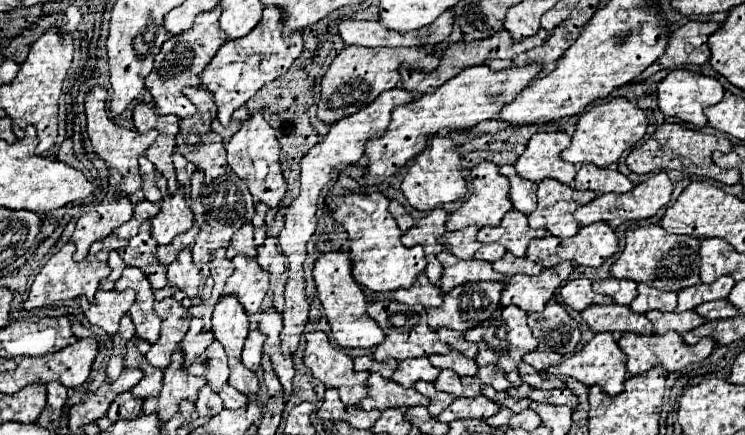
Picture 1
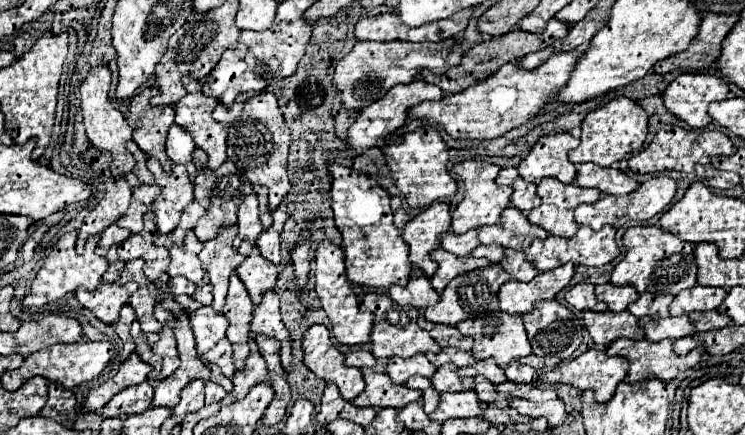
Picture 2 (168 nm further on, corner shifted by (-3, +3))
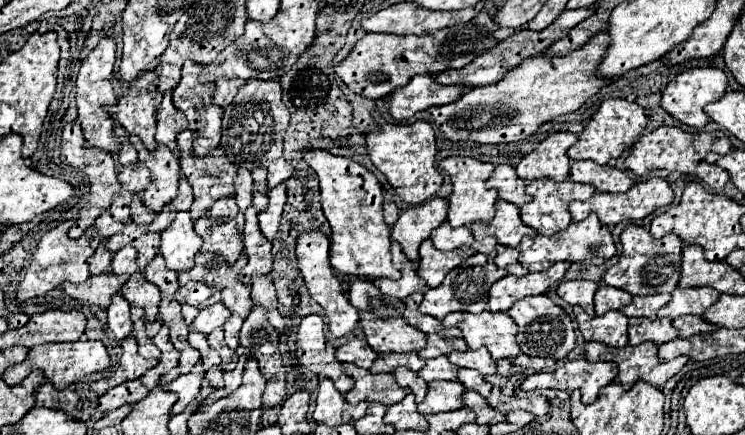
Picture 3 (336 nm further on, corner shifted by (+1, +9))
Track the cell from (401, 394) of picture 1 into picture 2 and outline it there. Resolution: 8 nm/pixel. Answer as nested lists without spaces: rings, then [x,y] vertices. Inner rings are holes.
[[[361,369],[361,373],[365,379],[365,391],[353,401],[357,407],[403,409],[405,405],[421,399],[421,391],[391,383],[387,373],[373,373],[371,369]]]

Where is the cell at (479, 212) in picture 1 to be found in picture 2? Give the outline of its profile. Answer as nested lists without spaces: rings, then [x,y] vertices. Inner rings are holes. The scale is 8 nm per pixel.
[[[461,161],[453,167],[453,171],[463,179],[465,183],[465,197],[453,211],[453,233],[465,233],[469,229],[477,229],[481,225],[495,225],[501,219],[501,213],[509,207],[509,197],[513,195],[513,187],[509,185],[497,185],[495,177],[501,171],[499,165],[487,163],[487,161]]]

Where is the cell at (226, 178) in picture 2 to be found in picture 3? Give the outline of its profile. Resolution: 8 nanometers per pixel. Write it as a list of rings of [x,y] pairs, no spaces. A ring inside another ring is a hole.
[[[183,147],[179,149],[179,165],[181,173],[187,177],[187,181],[193,187],[195,201],[189,209],[191,219],[199,219],[209,207],[221,199],[231,197],[235,193],[233,179],[237,173],[237,167],[225,157],[223,151],[211,151],[209,155],[185,155]]]

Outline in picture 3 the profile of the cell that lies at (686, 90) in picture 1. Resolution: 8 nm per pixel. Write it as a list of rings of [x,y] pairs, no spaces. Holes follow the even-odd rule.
[[[695,67],[695,69],[687,69],[683,73],[679,73],[663,91],[663,99],[661,99],[661,107],[673,115],[677,121],[681,121],[683,125],[695,127],[695,129],[703,129],[709,123],[707,113],[703,111],[703,107],[711,101],[719,101],[727,91],[727,75],[719,69],[719,67]]]

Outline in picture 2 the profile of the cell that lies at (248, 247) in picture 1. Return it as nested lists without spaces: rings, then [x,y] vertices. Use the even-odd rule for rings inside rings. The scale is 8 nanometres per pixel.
[[[249,195],[249,199],[245,197],[245,201],[239,205],[239,221],[237,221],[237,241],[249,239],[249,241],[257,241],[259,233],[263,231],[261,221],[259,221],[259,213],[257,213],[257,197]]]

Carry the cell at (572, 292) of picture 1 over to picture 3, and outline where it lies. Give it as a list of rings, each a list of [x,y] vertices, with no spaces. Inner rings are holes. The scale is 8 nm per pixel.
[[[563,281],[557,287],[557,295],[569,305],[579,305],[587,315],[595,315],[593,311],[593,295],[597,291],[597,283],[593,281]]]

